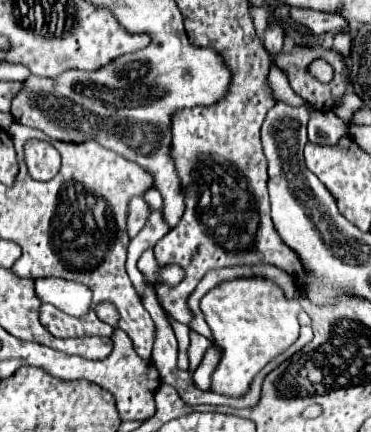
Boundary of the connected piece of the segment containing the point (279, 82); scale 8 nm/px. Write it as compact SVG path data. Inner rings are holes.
M273 65L271 71L269 71L269 83L271 83L271 89L275 91L275 95L277 95L279 101L285 101L285 103L289 103L289 105L301 105L301 103L303 103L303 99L299 99L299 97L291 91L285 71L279 69L277 65Z

